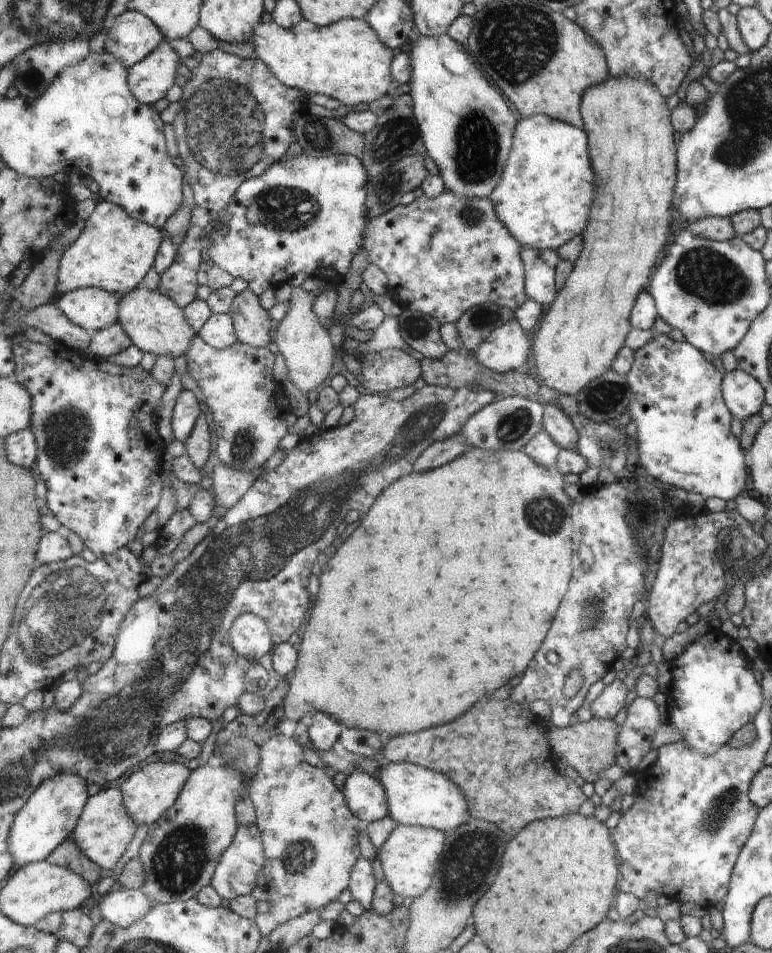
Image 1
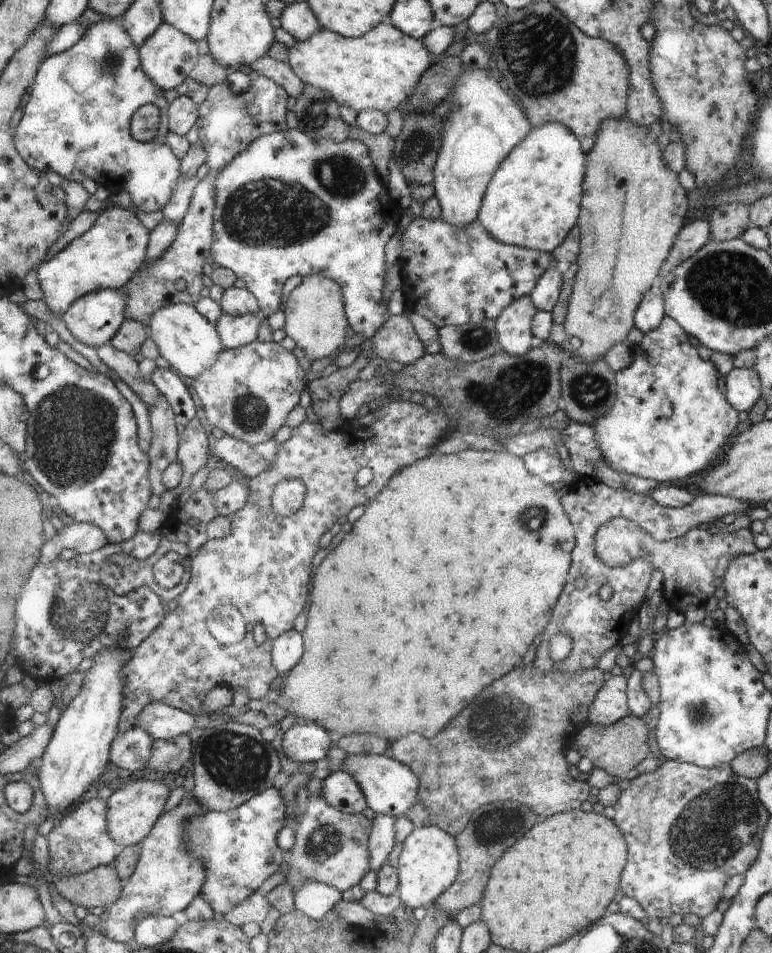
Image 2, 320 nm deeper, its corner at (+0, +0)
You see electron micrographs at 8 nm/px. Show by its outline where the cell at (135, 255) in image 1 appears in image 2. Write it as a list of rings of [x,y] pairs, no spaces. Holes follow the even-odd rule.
[[[121,206],[105,209],[96,224],[39,268],[38,278],[52,312],[65,315],[82,297],[104,289],[122,290],[147,264],[152,231]]]

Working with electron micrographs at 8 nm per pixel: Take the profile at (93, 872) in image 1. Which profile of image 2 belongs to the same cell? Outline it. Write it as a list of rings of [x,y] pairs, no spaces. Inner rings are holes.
[[[96,867],[78,877],[53,877],[59,892],[74,905],[87,909],[108,907],[122,898],[124,888],[116,868]]]

